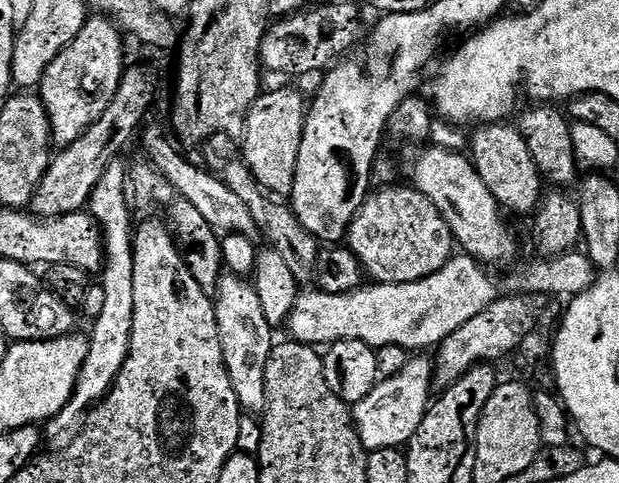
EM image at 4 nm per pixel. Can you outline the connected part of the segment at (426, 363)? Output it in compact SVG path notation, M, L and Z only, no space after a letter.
M409 358L406 369L389 379L380 379L362 401L351 404L352 426L356 428L365 451L377 451L387 447L403 448L414 437L418 425L430 406L428 394L434 391L434 363L431 358Z

